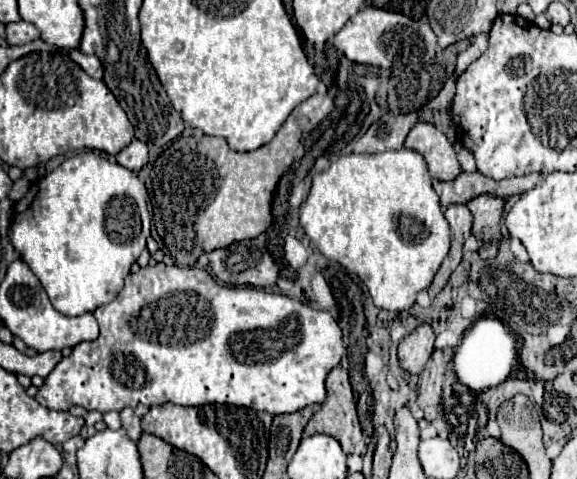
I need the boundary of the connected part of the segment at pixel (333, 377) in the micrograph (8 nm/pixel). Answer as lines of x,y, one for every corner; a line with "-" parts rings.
342,365
334,367
328,373
326,391
328,391
328,397
322,403
322,409
316,415
312,415
312,419
308,421
308,425
304,429
304,435
308,437
308,435
314,435
314,433
326,433
326,435
334,437
346,453
364,455
367,451
366,438
363,435
360,421
358,421
358,415
356,415
356,403
354,403
350,381
348,381
348,371

